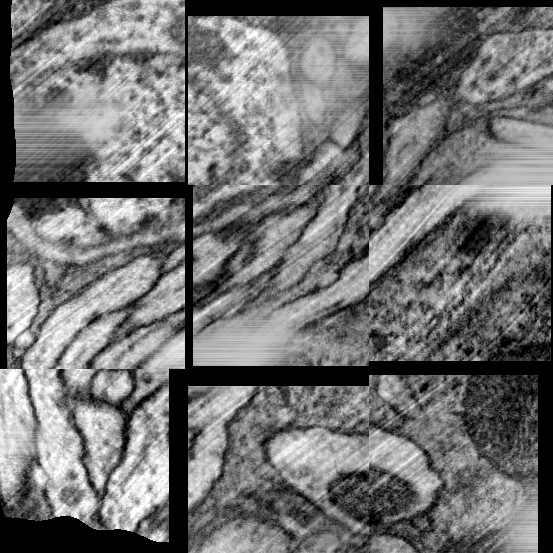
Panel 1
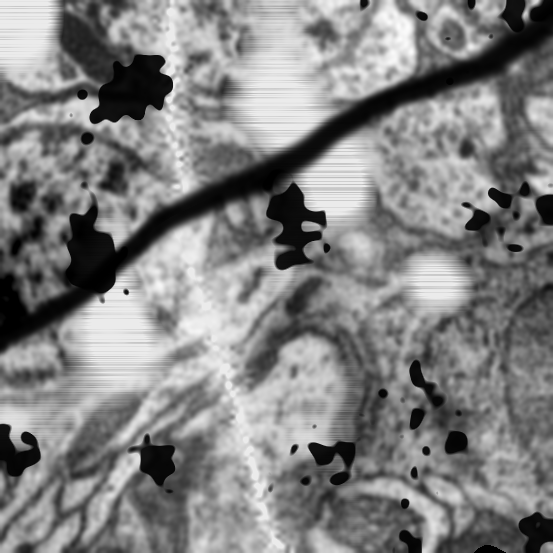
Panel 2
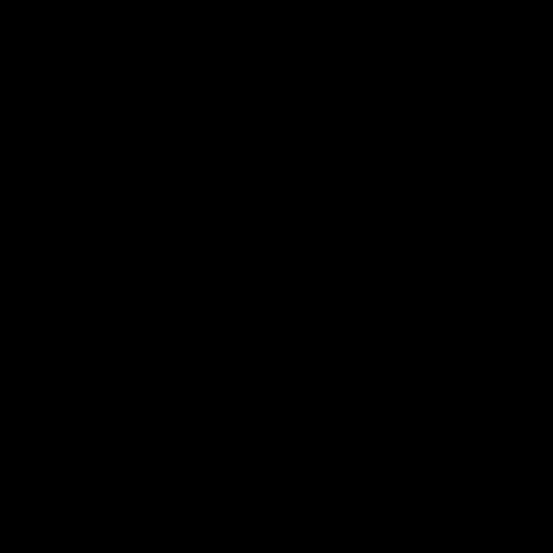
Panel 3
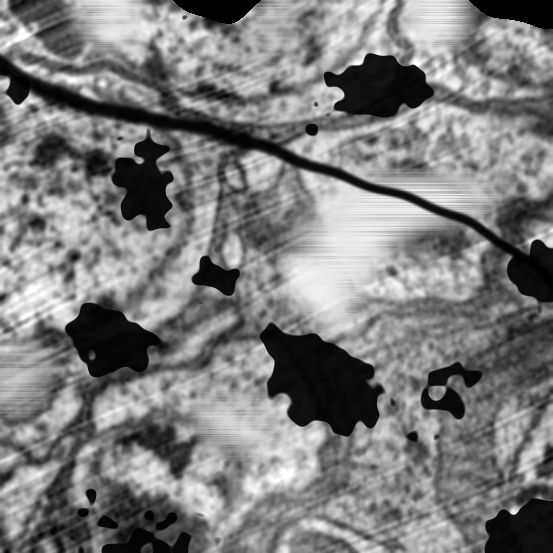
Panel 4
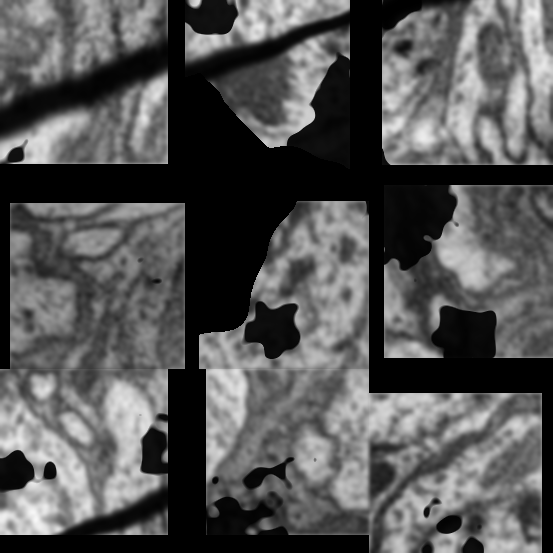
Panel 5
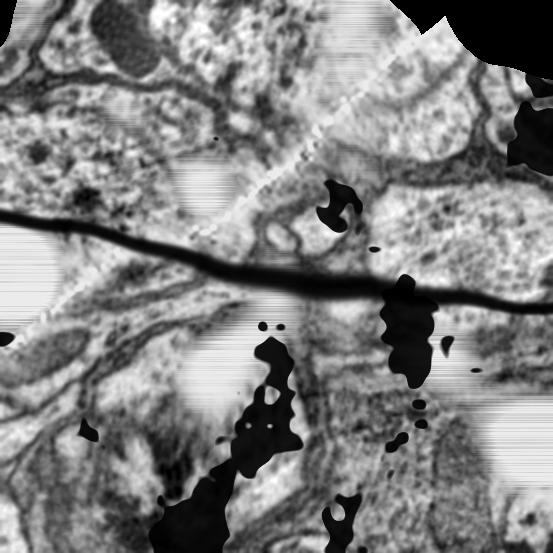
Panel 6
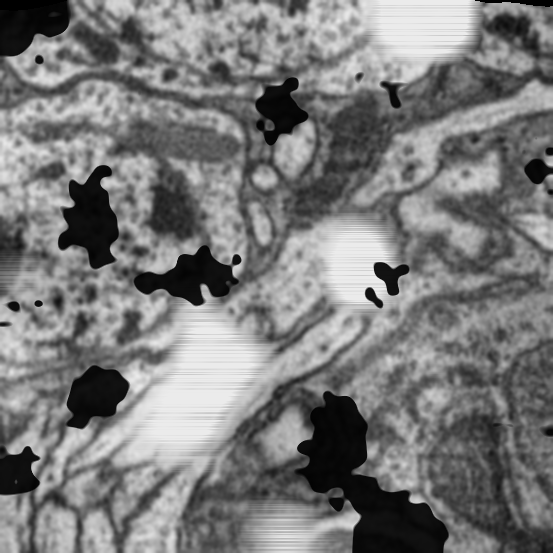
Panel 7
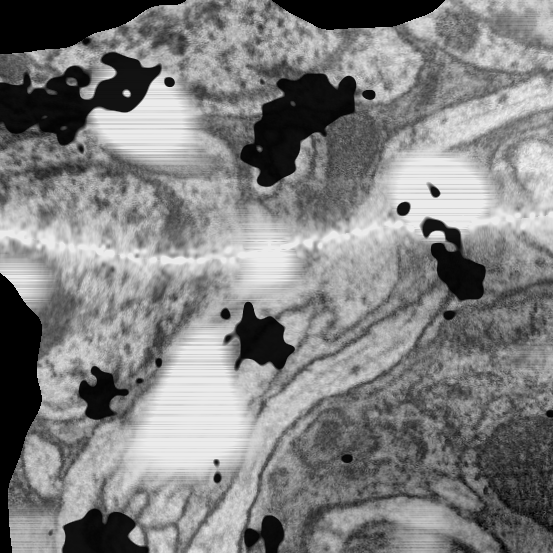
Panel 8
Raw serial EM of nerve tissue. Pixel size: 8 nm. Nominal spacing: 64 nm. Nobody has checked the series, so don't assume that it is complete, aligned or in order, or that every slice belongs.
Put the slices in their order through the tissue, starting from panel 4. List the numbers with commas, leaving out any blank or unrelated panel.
4, 6, 2, 5, 7, 8, 1

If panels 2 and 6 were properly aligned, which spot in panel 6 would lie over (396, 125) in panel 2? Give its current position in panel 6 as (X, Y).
(435, 254)

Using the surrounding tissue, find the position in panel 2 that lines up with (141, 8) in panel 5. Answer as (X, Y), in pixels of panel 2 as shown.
(462, 345)

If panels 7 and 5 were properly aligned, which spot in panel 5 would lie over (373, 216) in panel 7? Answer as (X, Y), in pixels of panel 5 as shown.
(333, 518)

